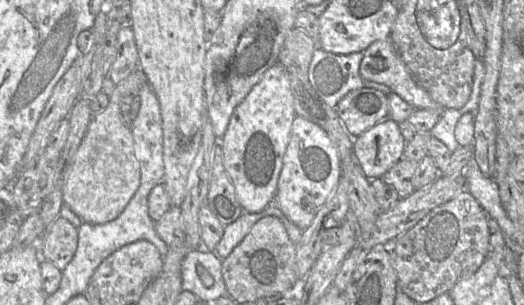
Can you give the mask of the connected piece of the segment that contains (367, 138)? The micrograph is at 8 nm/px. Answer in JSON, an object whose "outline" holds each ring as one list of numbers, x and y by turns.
{"outline":[[387,117,355,138,353,151,367,179,381,179,402,159,406,144,398,124]]}

